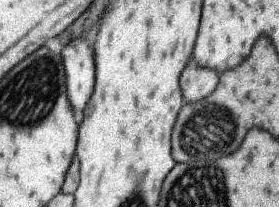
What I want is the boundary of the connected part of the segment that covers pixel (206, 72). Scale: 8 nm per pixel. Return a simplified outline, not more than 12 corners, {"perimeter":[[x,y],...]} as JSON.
{"perimeter":[[187,64],[179,76],[183,98],[195,102],[217,84],[215,70]]}

